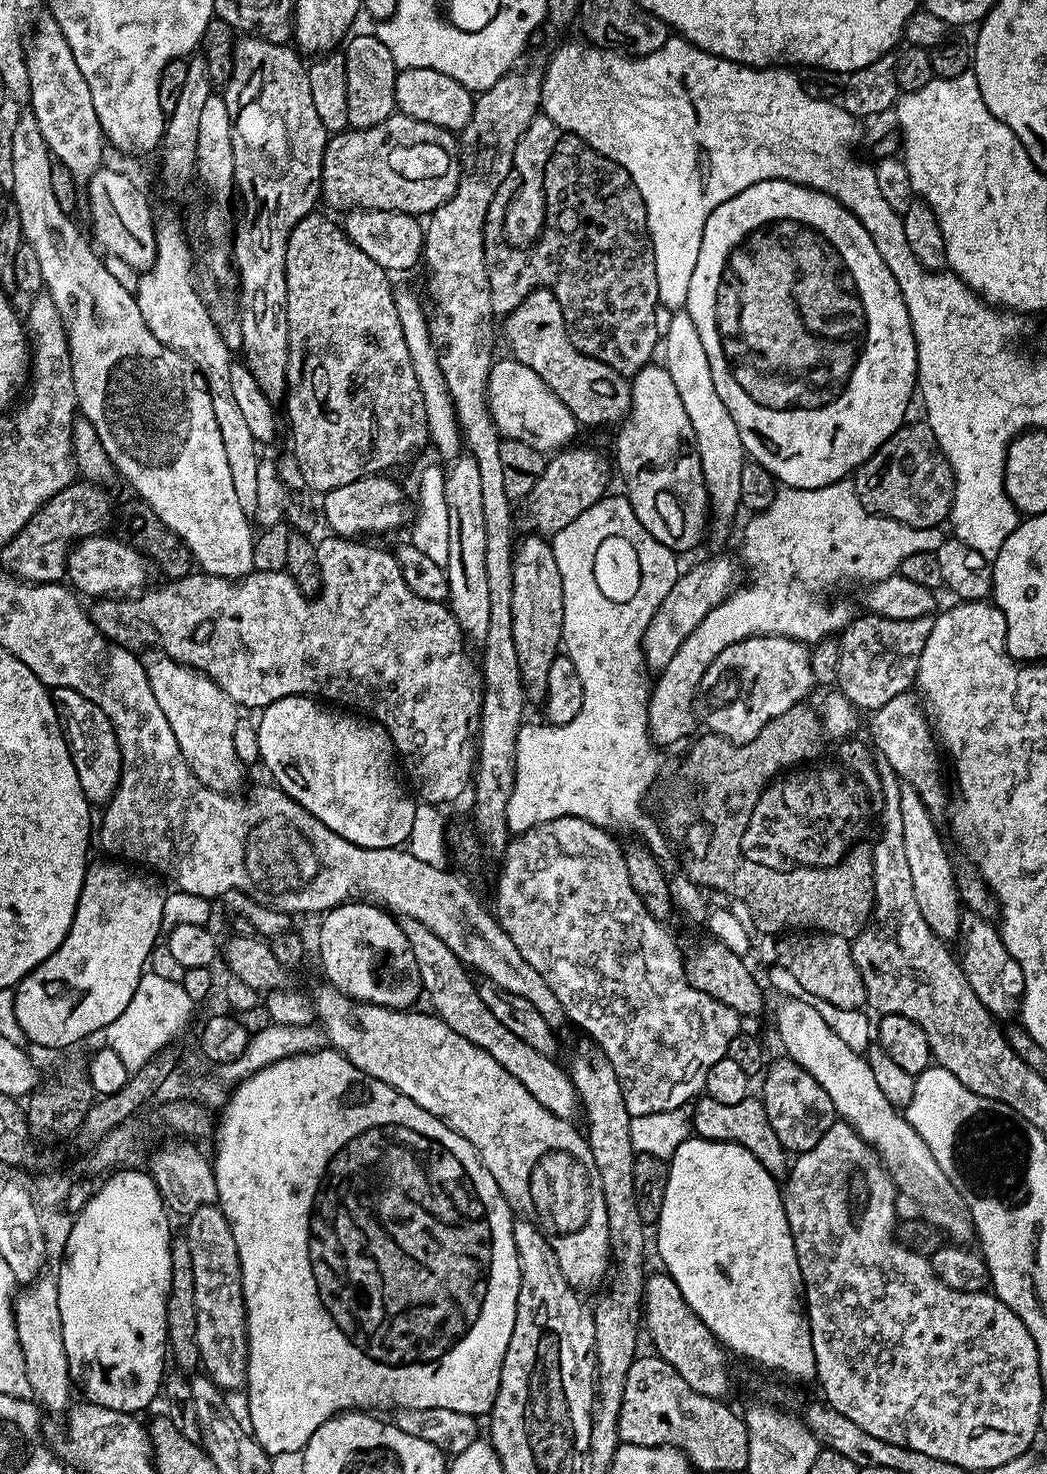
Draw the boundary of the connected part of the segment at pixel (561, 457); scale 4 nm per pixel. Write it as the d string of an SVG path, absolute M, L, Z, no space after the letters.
M568 446L557 451L545 463L542 478L534 482L534 490L523 501L522 507L528 511L528 524L536 534L558 534L578 514L582 514L590 506L603 499L609 491L608 479L614 476L614 468L600 452L592 448L576 448Z

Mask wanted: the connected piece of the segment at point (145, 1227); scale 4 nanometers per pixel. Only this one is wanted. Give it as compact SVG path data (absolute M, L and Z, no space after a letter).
M139 1167L124 1168L123 1170L116 1170L111 1173L112 1176L103 1185L102 1183L97 1187L95 1194L90 1198L90 1202L86 1202L86 1206L82 1211L75 1213L74 1219L76 1220L72 1224L72 1229L68 1232L68 1241L64 1244L64 1265L60 1268L60 1276L56 1280L56 1289L58 1290L58 1310L60 1311L60 1317L62 1318L62 1342L64 1343L64 1349L66 1350L66 1358L68 1359L68 1375L72 1377L73 1381L78 1382L84 1387L83 1399L89 1404L97 1404L98 1406L106 1406L106 1410L118 1410L119 1412L131 1412L133 1414L140 1414L140 1411L151 1402L155 1396L159 1397L162 1392L162 1385L166 1379L166 1371L164 1372L164 1360L166 1364L166 1357L169 1355L168 1350L168 1331L166 1330L166 1314L168 1313L168 1295L170 1294L170 1274L172 1273L172 1267L170 1266L170 1254L172 1253L172 1241L174 1239L174 1233L172 1228L168 1225L168 1219L170 1219L170 1213L164 1206L164 1200L160 1197L160 1191L154 1181L152 1181L151 1175L147 1171L140 1172Z

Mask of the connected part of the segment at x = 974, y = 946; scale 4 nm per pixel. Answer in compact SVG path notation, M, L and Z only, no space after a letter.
M968 914L963 917L958 940L959 943L964 943L964 957L961 958L959 967L968 978L970 990L974 990L978 1002L982 1002L985 1010L996 1018L1015 1017L1020 1007L1020 999L1024 996L1022 966L1014 962L1014 958L1000 941L997 925L987 924L984 918L980 914Z

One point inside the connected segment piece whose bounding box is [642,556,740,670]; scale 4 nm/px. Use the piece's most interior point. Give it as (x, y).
(706, 585)

